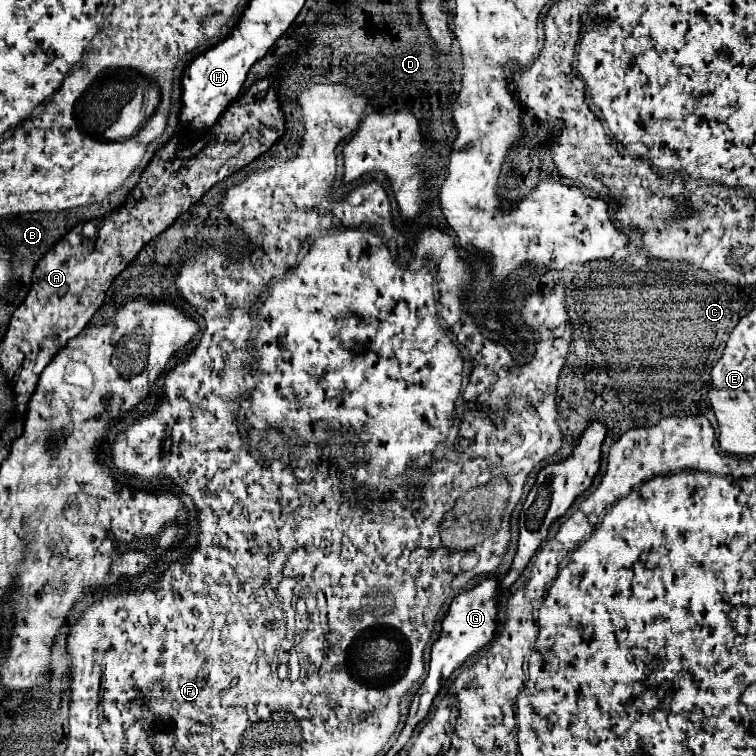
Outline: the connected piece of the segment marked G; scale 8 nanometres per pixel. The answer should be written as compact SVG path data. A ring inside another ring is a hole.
M484 578L480 584L476 584L472 590L458 594L452 604L450 610L442 622L442 632L440 638L434 642L432 646L432 658L430 658L430 670L428 670L428 678L424 680L424 684L418 688L410 712L408 712L408 720L404 724L404 730L400 734L400 738L410 738L412 730L416 728L416 724L420 720L426 718L426 714L430 712L432 700L438 694L440 686L444 684L444 680L448 680L448 676L462 666L462 662L472 656L474 652L478 652L482 646L486 646L496 630L496 622L498 622L498 598L500 598L500 582L496 578Z

